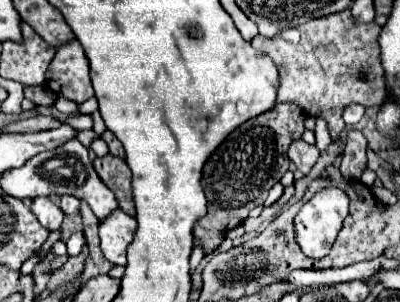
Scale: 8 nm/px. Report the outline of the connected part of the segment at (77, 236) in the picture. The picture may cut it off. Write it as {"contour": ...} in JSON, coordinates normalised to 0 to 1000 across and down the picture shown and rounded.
{"contour":[[[183,768],[183,775],[173,781],[173,795],[168,795],[168,834],[173,834],[173,848],[193,848],[193,841],[203,834],[208,808],[213,808],[208,768]]]}

